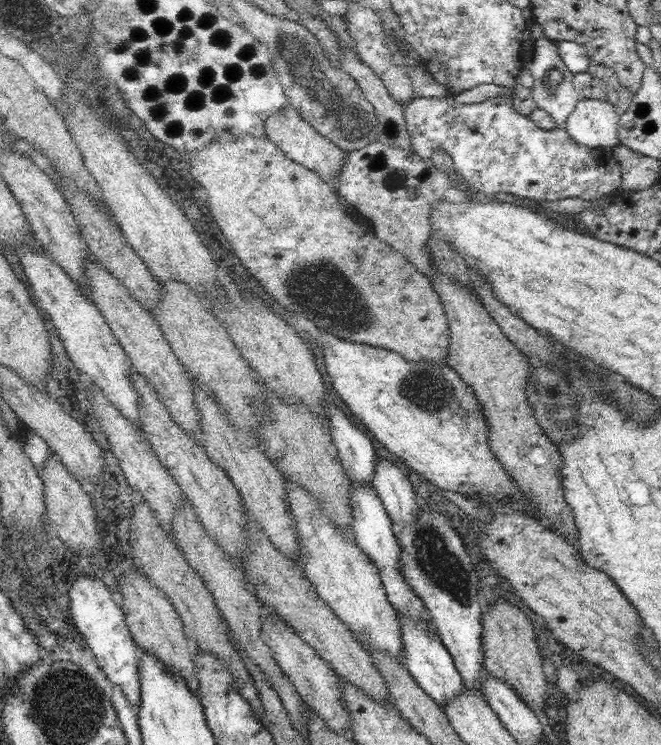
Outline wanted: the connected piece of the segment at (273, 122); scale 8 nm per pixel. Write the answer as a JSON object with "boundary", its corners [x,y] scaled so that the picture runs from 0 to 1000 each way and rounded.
{"boundary":[[[433,142],[424,150],[415,150],[408,158],[402,158],[399,180],[408,188],[415,189],[421,195],[421,199],[430,203],[434,211],[461,223],[466,228],[477,230],[492,243],[511,239],[511,234],[514,234],[514,228],[520,223],[523,203],[519,203],[505,191],[489,184],[487,180],[472,172],[469,165],[460,161],[452,154],[452,150],[440,142]]]}

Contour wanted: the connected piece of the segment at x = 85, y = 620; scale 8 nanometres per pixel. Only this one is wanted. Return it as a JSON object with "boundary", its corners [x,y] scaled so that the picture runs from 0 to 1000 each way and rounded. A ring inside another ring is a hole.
{"boundary":[[[118,772],[104,789],[104,823],[116,848],[142,877],[148,895],[172,919],[185,922],[191,937],[200,942],[203,957],[210,954],[212,909],[210,874],[197,844],[191,840],[188,820],[172,807],[163,785],[142,772]]]}

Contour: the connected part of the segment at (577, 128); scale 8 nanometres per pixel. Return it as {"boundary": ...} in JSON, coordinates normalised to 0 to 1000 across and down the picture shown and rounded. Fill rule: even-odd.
{"boundary":[[[879,132],[859,156],[855,173],[877,193],[891,197],[932,197],[935,166],[939,158],[932,152],[932,140],[921,134]]]}

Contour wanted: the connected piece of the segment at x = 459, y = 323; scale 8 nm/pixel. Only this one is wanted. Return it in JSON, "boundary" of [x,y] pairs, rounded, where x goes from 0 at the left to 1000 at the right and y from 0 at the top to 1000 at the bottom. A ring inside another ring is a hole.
{"boundary":[[[661,358],[654,360],[649,376],[669,404],[681,440],[673,486],[690,495],[725,536],[741,568],[741,603],[762,624],[766,635],[796,662],[799,672],[814,681],[817,701],[828,703],[832,711],[847,715],[864,733],[876,737],[876,711],[867,685],[852,667],[846,642],[849,615],[844,600],[808,560],[808,549],[796,530],[799,502],[805,494],[800,478],[793,477],[761,448],[735,412],[708,387],[670,368]]]}

